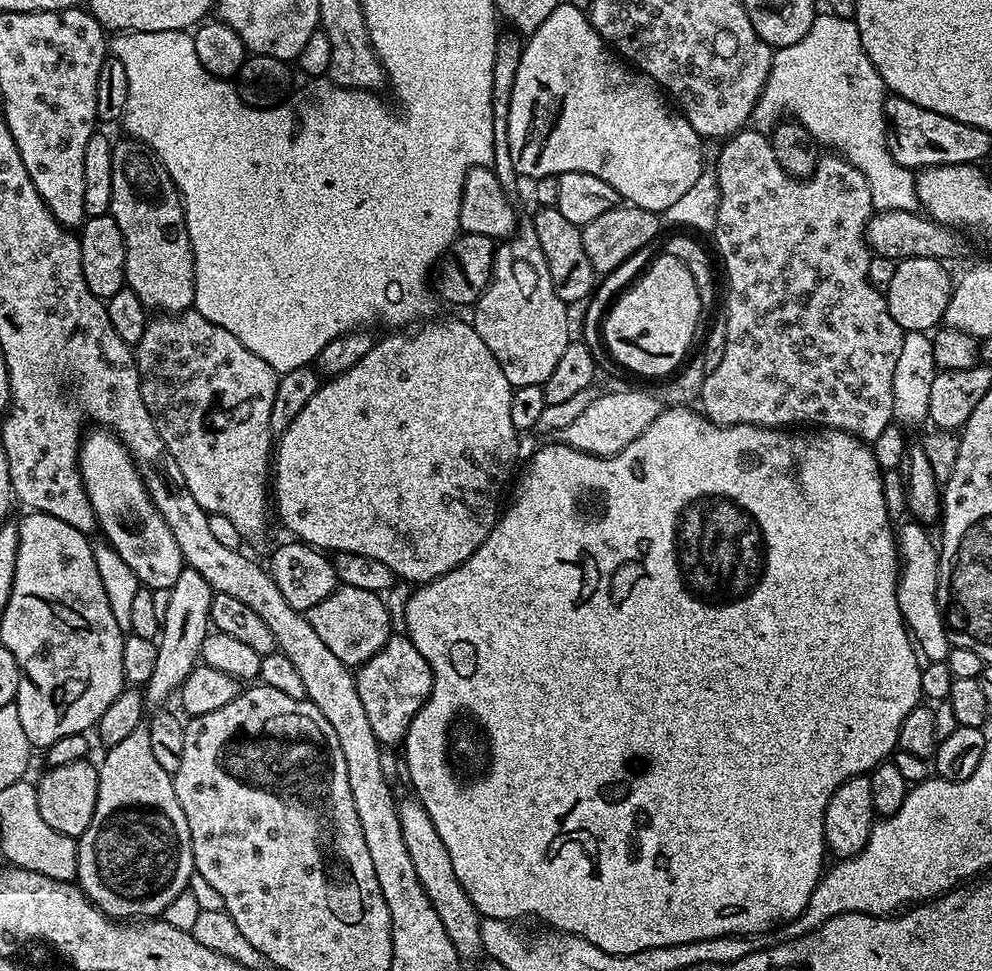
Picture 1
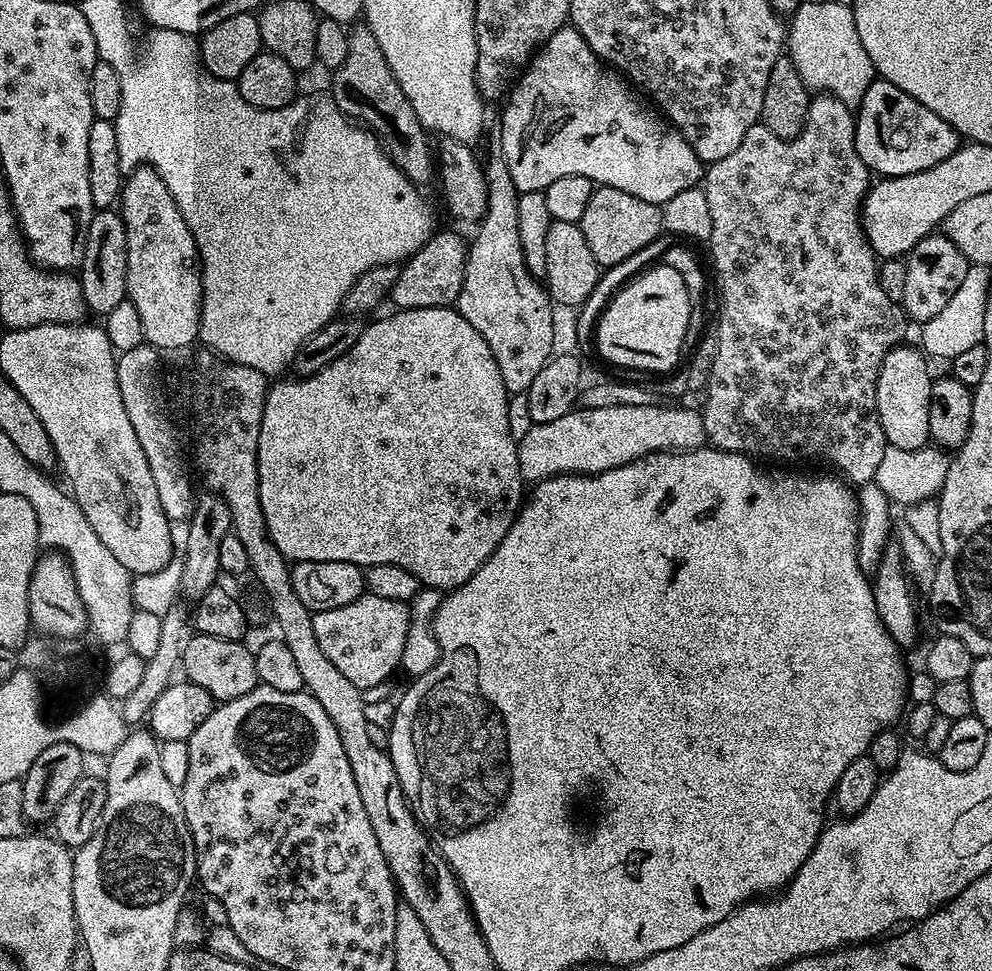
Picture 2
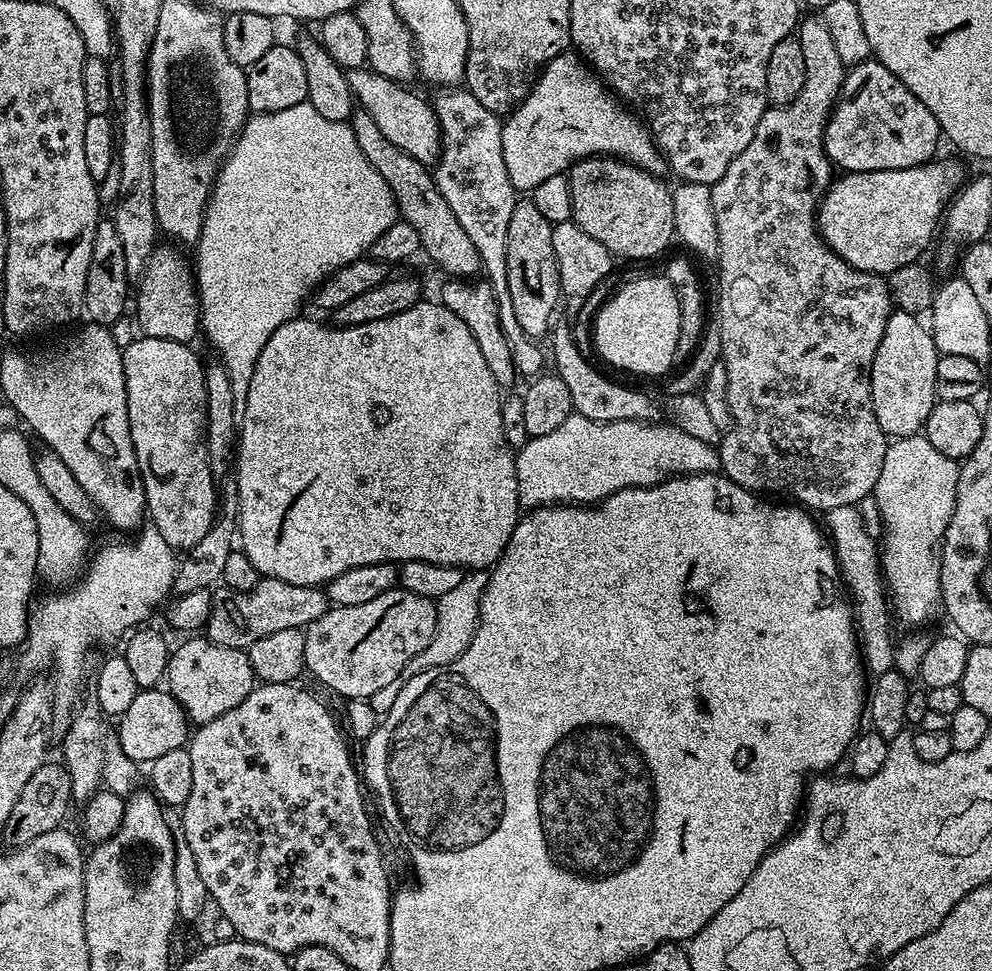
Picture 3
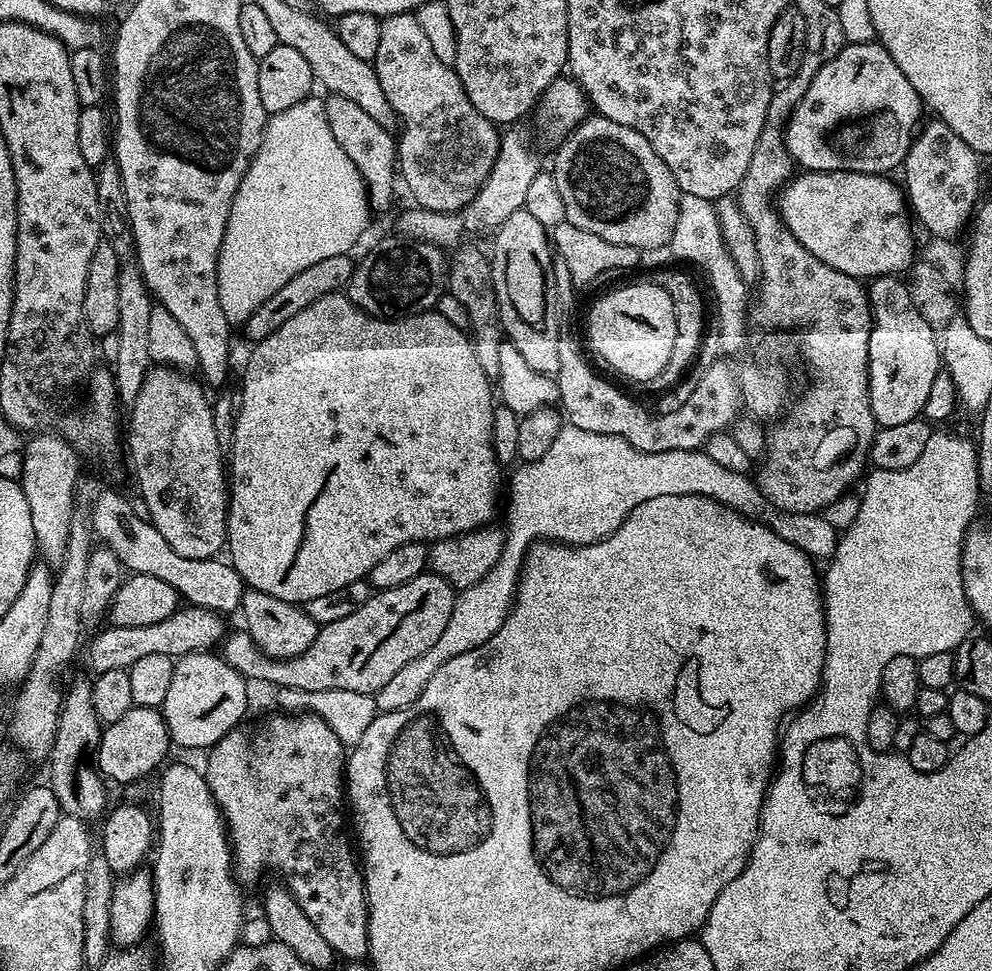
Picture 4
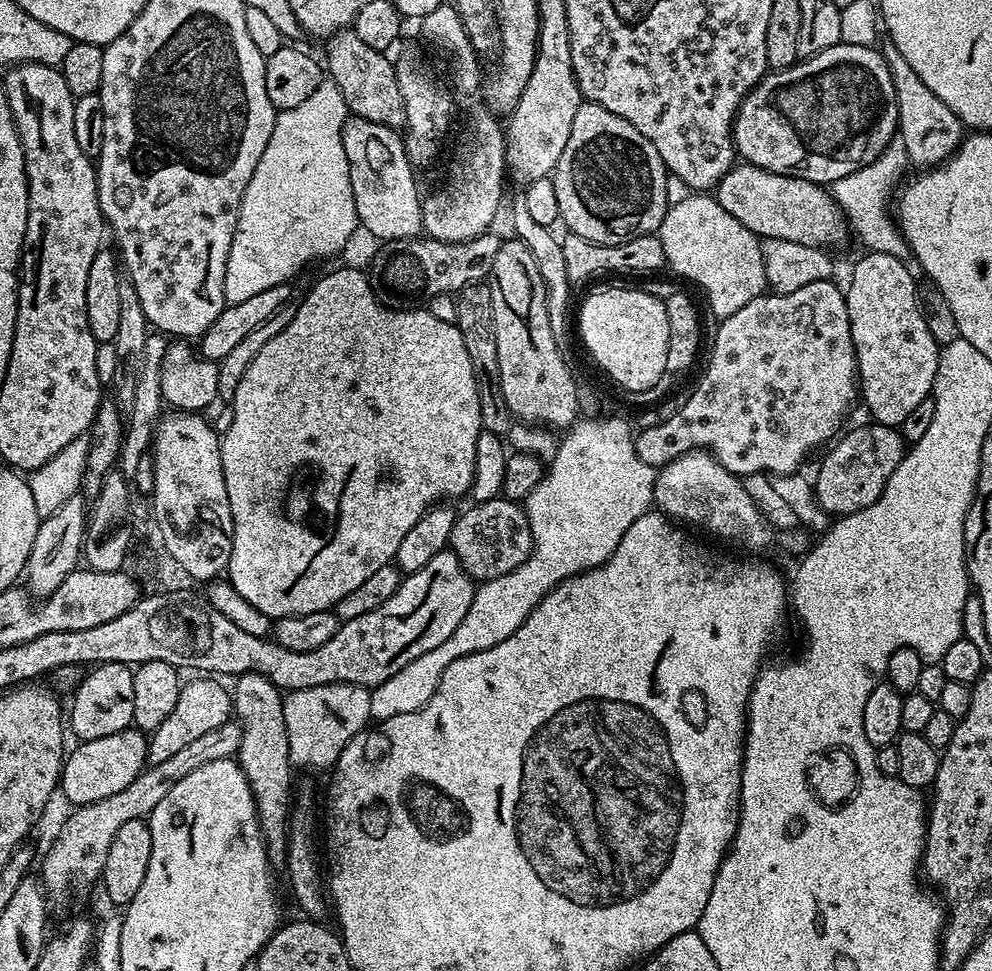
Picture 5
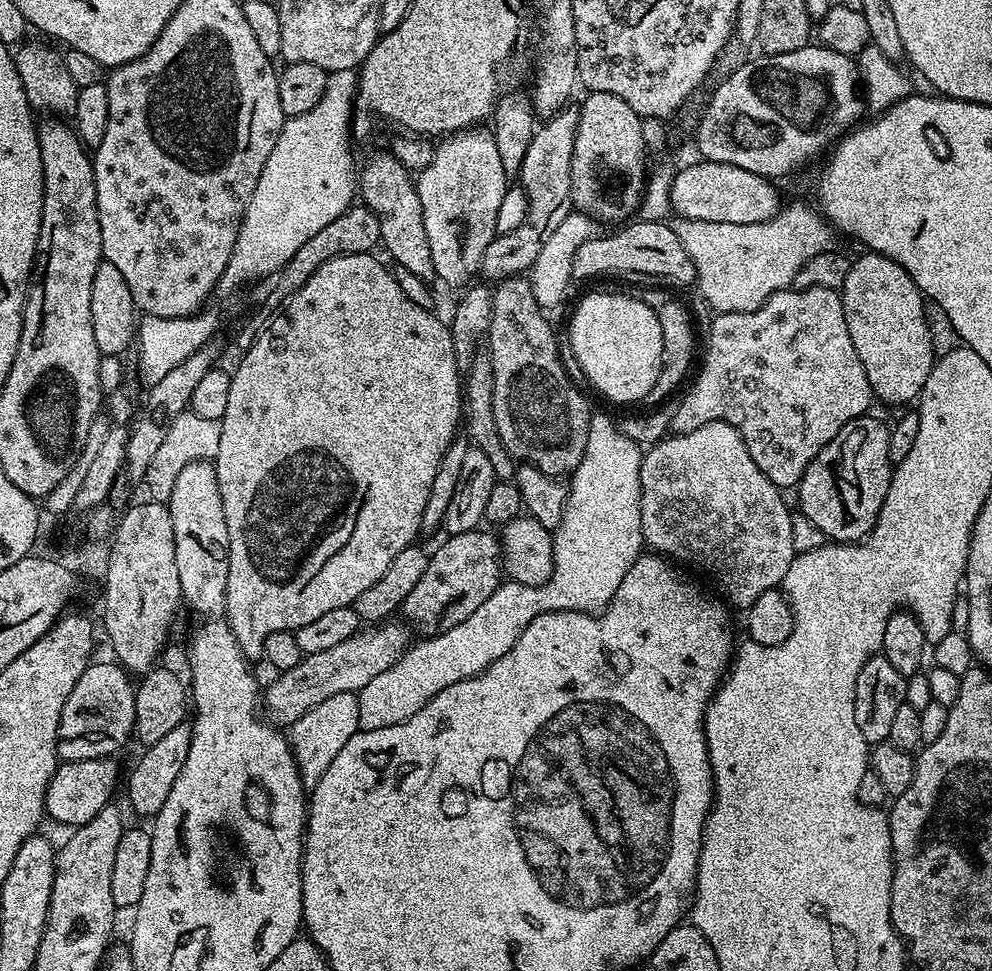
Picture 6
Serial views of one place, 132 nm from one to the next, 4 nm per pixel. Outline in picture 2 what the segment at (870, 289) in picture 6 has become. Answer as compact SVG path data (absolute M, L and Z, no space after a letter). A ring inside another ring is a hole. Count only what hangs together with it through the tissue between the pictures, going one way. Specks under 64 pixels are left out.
M897 346L886 354L878 374L876 387L876 405L878 406L878 422L882 422L882 430L891 447L898 450L918 450L929 447L932 435L930 434L930 394L932 393L933 373L928 373L929 361L919 347L904 348Z

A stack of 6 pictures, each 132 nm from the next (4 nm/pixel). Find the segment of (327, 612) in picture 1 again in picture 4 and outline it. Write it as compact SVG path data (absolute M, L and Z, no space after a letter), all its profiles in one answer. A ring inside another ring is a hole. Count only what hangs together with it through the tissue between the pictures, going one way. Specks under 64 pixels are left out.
M426 570L418 574L418 578L410 578L410 582L402 582L402 586L394 586L385 592L377 591L366 606L358 606L354 614L339 622L323 625L310 650L294 658L262 659L260 649L247 630L229 631L222 641L222 655L225 662L249 681L255 682L261 676L277 689L290 687L320 691L329 688L371 696L382 690L382 686L386 686L386 682L390 682L406 662L414 662L418 654L426 654L426 650L438 642L442 630L446 630L446 622L450 622L457 595L457 589L446 582L446 578Z

